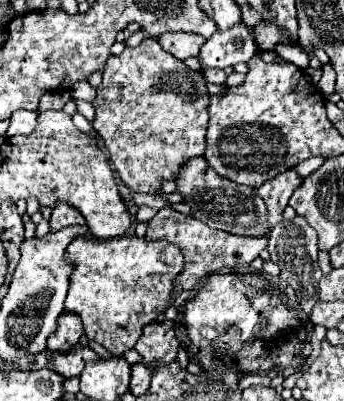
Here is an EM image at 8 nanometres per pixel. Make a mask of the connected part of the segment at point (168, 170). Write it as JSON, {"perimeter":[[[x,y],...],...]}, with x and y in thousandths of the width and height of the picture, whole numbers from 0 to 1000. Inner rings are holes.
{"perimeter":[[[422,95],[392,120],[363,120],[352,135],[323,140],[299,175],[299,204],[282,219],[282,244],[270,249],[276,294],[265,314],[288,329],[328,419],[352,449],[398,479],[456,479],[474,449],[509,449],[520,419],[567,389],[596,379],[596,334],[602,334],[602,249],[608,229],[596,219],[596,195],[549,175],[538,155],[491,140],[456,100]]]}

